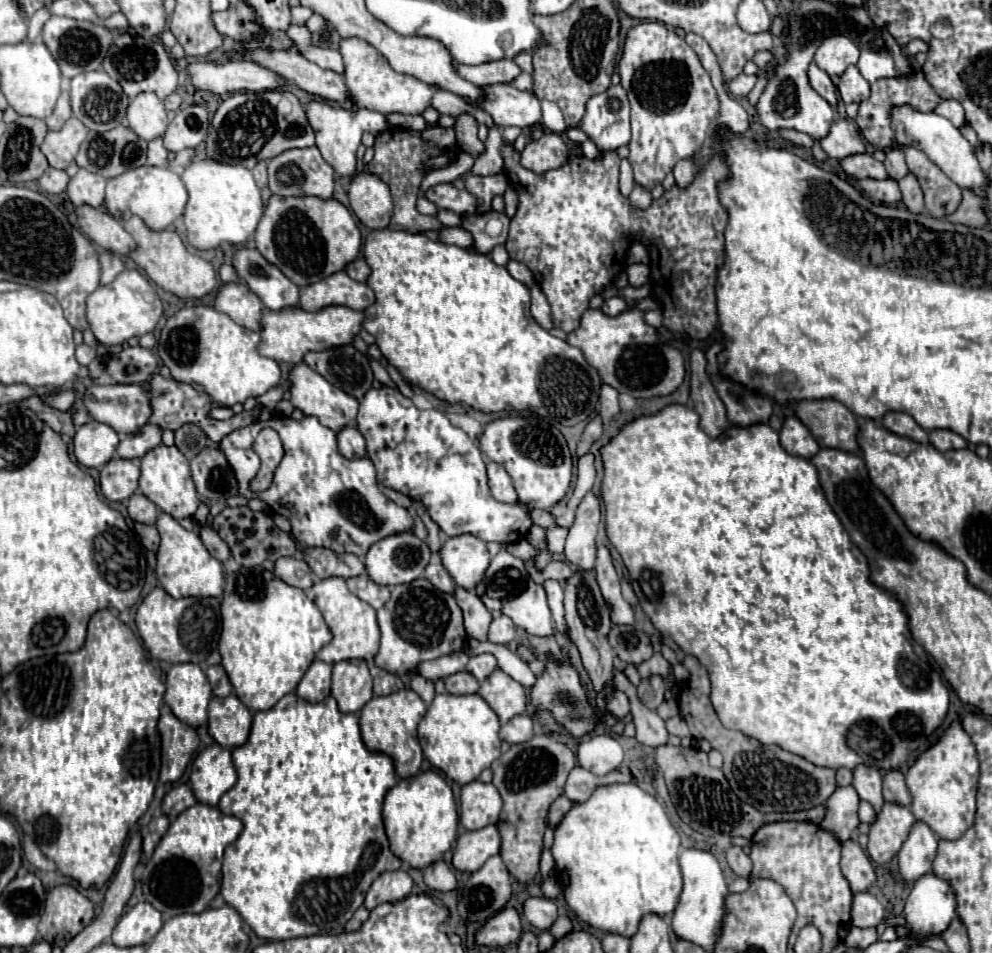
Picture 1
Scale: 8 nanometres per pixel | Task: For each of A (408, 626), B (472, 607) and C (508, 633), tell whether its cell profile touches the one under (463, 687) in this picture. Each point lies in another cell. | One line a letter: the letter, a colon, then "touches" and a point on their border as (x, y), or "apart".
A: apart
B: apart
C: apart

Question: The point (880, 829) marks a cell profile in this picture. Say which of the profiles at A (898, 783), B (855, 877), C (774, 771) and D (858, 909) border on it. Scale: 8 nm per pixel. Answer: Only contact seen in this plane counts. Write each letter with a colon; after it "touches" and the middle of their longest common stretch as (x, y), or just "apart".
A: touches (897, 803)
B: touches (869, 857)
C: apart
D: apart

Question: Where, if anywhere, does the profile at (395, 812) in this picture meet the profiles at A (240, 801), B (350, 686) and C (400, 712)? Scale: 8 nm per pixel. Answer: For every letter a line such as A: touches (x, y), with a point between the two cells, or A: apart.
A: touches (384, 828)
B: apart
C: touches (411, 775)

